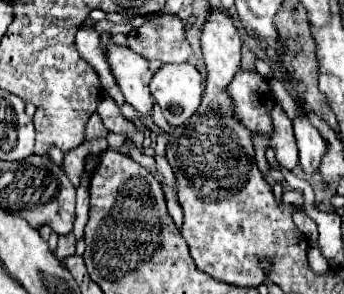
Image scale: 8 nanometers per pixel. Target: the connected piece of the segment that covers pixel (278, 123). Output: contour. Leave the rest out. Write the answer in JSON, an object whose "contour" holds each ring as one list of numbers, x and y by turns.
{"contour":[[274,103,272,111,272,137,270,137,270,147,276,153,278,163,284,169,294,169,298,165,298,147,294,141,294,131,292,131,292,121,280,107,280,103]]}

